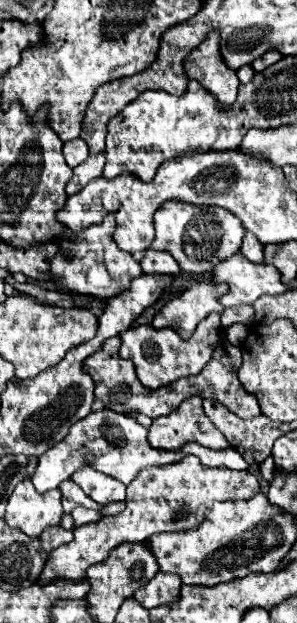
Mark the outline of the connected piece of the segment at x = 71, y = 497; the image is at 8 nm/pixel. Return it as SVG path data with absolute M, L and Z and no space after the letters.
M73 481L61 483L59 489L61 489L62 505L65 513L71 513L79 505L89 507L89 509L95 509L95 511L101 511L103 509L99 503L95 503L93 499L89 499L83 490L79 489Z

